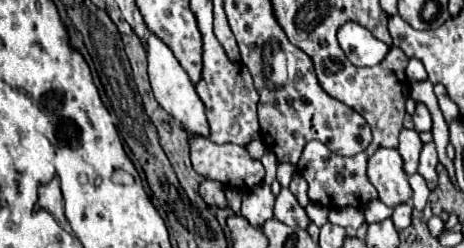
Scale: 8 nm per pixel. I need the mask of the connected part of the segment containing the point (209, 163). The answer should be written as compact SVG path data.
M189 133L189 149L191 149L193 169L207 179L215 179L215 181L223 183L225 187L231 187L231 189L237 189L237 191L249 191L251 187L259 185L265 177L265 167L261 165L261 161L251 159L249 153L245 151L245 147L239 147L239 145L233 145L233 143L217 145L217 143L211 143L203 135Z

